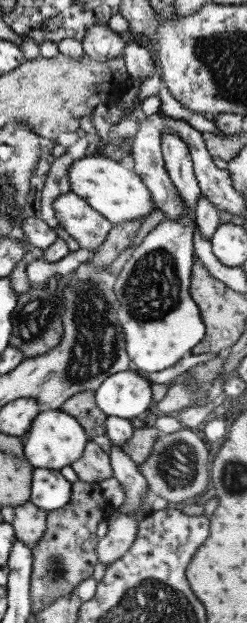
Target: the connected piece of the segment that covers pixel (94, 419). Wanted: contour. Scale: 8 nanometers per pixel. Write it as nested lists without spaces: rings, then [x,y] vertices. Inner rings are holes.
[[[86,390],[68,398],[60,410],[74,416],[90,440],[94,436],[106,434],[105,421],[108,416],[97,406],[94,390]]]

